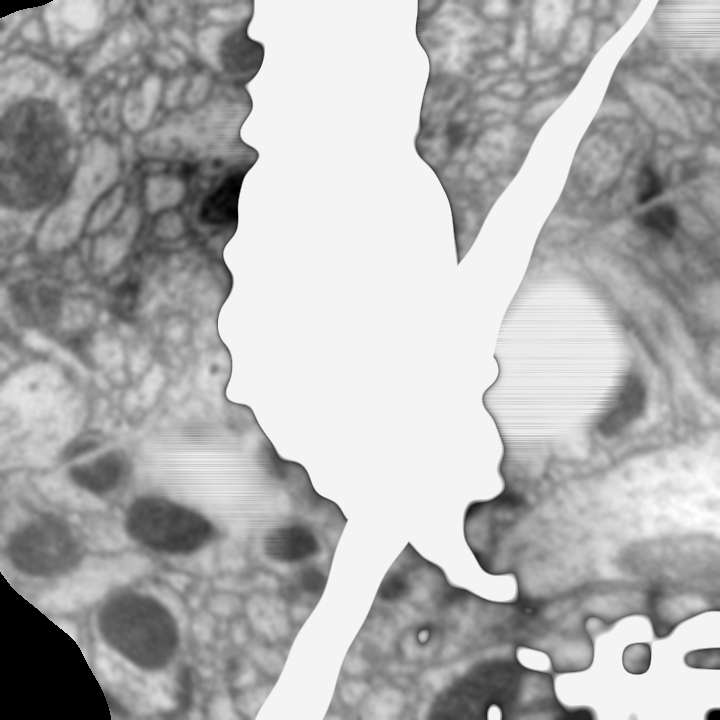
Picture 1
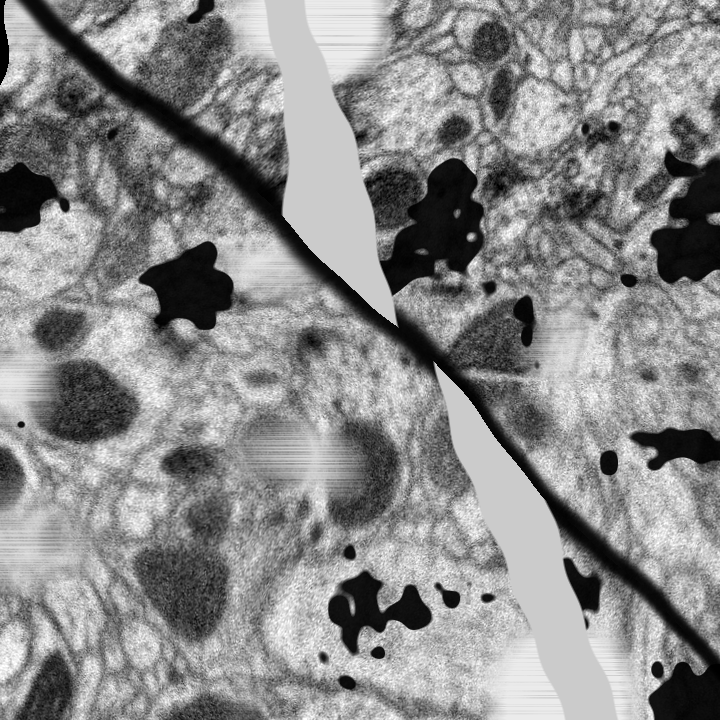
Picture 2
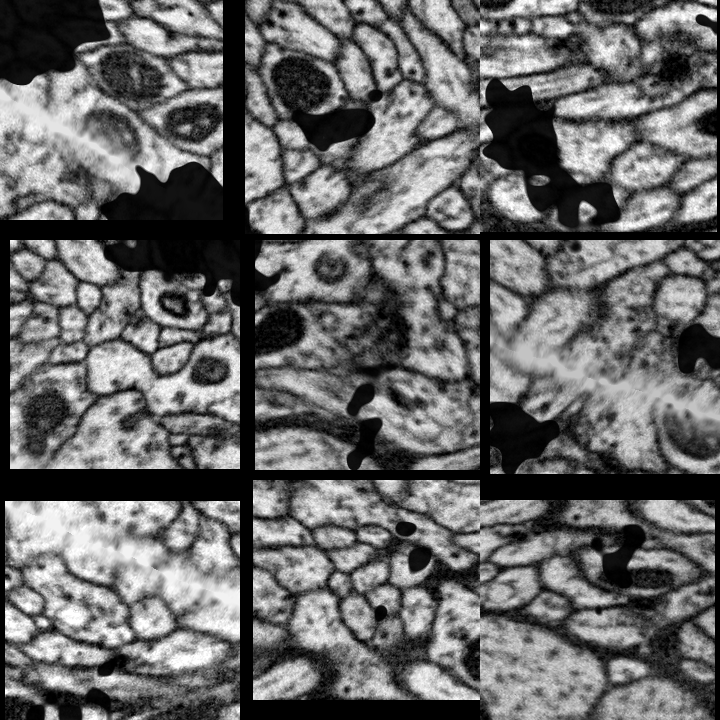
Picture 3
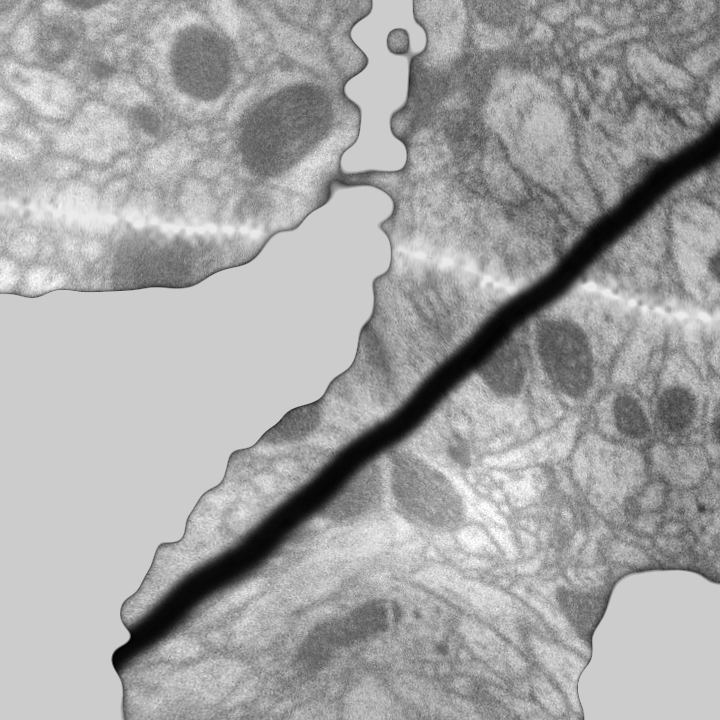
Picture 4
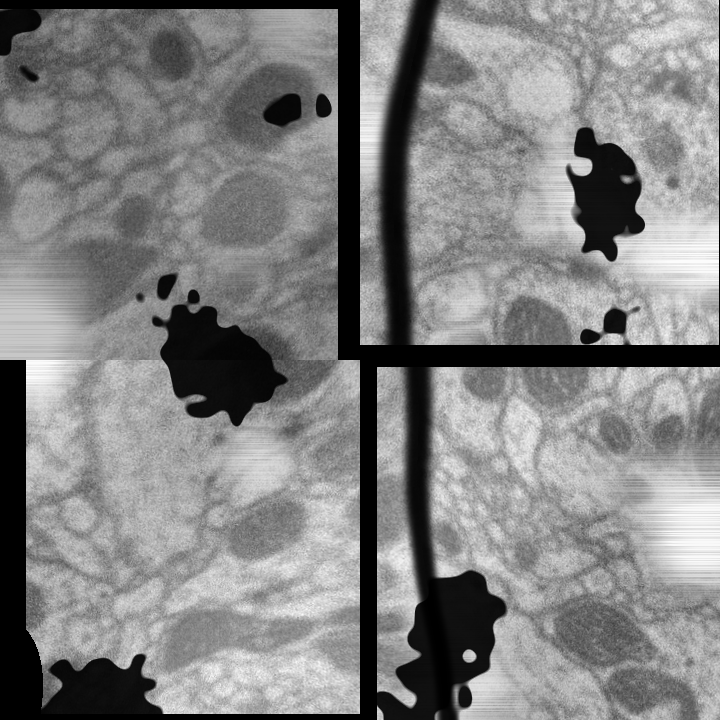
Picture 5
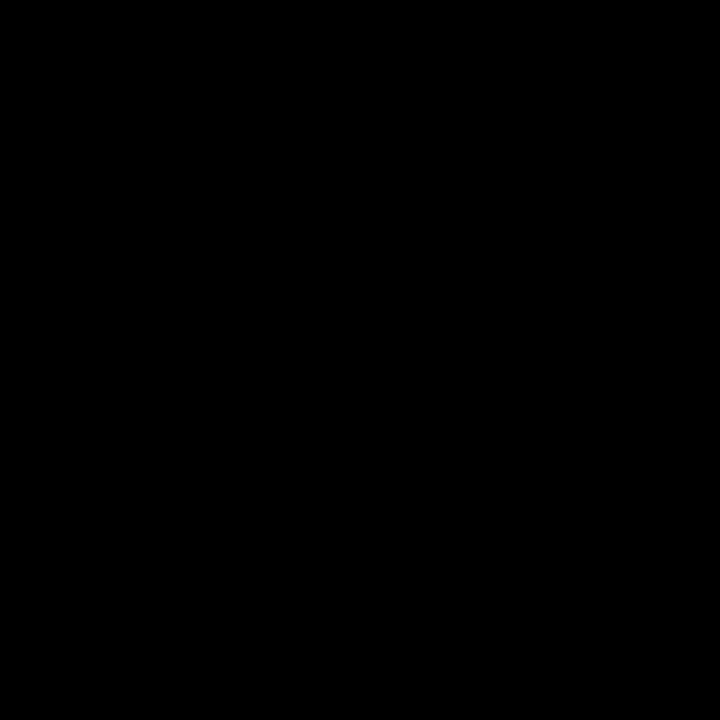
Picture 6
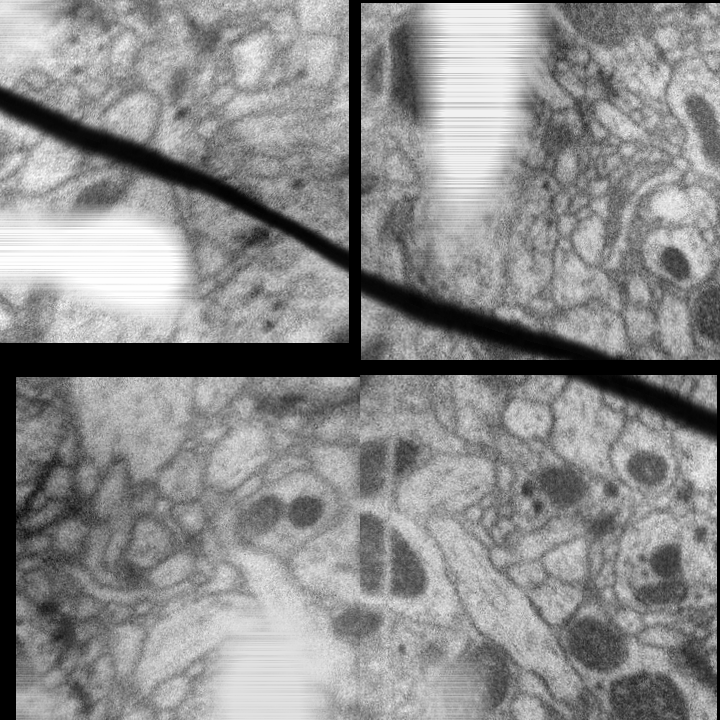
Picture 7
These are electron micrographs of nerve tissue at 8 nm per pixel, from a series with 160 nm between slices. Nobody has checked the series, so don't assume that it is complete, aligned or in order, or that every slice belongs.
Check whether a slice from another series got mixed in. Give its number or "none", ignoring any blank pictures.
3

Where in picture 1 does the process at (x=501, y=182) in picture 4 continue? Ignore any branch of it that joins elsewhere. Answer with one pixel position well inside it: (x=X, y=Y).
(x=111, y=247)

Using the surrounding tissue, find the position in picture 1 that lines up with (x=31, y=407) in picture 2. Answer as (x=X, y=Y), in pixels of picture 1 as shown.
(x=135, y=549)

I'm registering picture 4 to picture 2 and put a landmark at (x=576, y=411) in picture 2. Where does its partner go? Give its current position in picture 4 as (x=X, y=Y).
(x=355, y=540)

